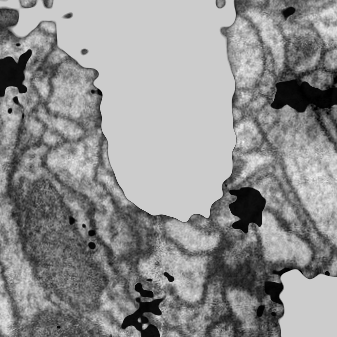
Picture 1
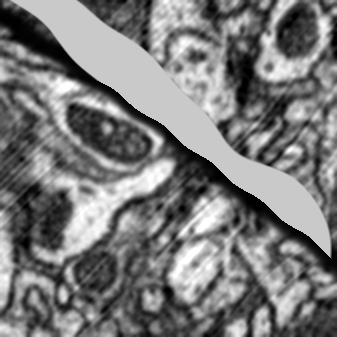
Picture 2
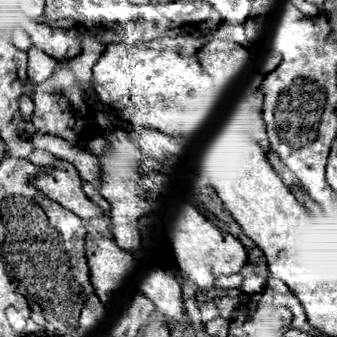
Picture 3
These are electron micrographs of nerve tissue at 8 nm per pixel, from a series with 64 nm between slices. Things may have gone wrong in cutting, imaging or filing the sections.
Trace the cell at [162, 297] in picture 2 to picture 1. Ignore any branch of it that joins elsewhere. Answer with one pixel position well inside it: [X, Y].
[223, 333]

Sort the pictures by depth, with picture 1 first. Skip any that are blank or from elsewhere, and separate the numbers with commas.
1, 3, 2

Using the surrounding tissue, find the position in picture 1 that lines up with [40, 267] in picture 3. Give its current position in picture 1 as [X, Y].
[56, 247]

